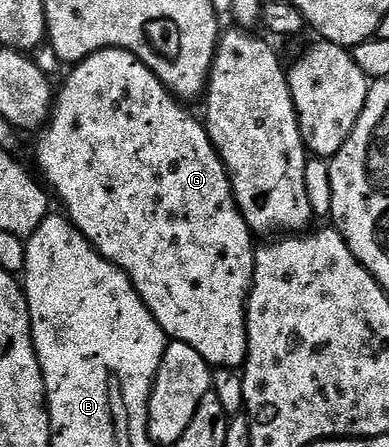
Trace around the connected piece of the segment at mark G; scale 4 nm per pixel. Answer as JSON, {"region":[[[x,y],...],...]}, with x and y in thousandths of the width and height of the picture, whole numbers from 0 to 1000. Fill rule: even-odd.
{"region":[[[272,105],[262,114],[242,116],[239,123],[213,125],[177,159],[185,161],[167,172],[165,188],[141,206],[134,255],[118,282],[100,295],[103,313],[93,320],[93,365],[113,389],[111,407],[141,443],[147,436],[165,452],[162,470],[172,488],[185,506],[198,508],[219,526],[237,555],[265,579],[321,606],[344,647],[380,685],[383,700],[406,718],[434,761],[488,772],[488,781],[509,781],[509,790],[519,790],[535,819],[548,826],[625,823],[627,810],[638,803],[638,655],[648,649],[658,591],[658,553],[653,541],[648,544],[653,519],[638,510],[638,499],[622,485],[596,430],[596,398],[586,394],[555,327],[535,304],[532,282],[517,268],[512,275],[473,242],[481,237],[424,195],[422,183],[352,123],[339,123],[308,105]]]}

